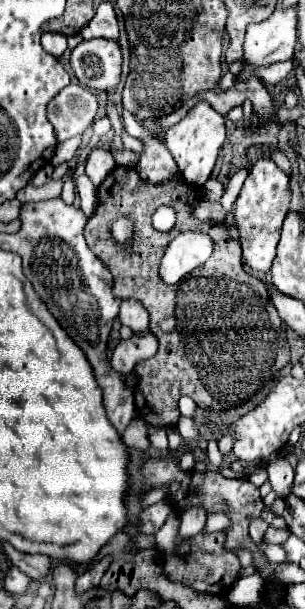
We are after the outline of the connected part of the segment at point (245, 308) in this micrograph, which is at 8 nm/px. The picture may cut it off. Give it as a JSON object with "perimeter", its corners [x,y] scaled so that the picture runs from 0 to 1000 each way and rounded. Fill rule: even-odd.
{"perimeter":[[[384,273],[364,286],[344,292],[344,299],[318,312],[318,348],[292,358],[275,376],[279,394],[305,417],[357,440],[370,450],[367,478],[377,489],[397,493],[449,493],[475,502],[495,522],[495,545],[521,558],[521,575],[508,585],[482,591],[456,591],[443,601],[443,611],[456,617],[449,637],[443,637],[443,654],[449,654],[449,677],[462,690],[548,703],[580,693],[587,673],[580,673],[580,657],[593,650],[639,654],[659,670],[698,670],[698,673],[738,673],[751,667],[770,667],[810,654],[830,650],[856,637],[856,631],[902,617],[941,594],[948,594],[948,568],[934,558],[934,535],[921,522],[902,512],[902,502],[882,496],[882,483],[869,476],[869,466],[823,450],[810,450],[790,437],[790,404],[777,391],[744,388],[738,368],[698,371],[685,365],[659,365],[633,355],[633,342],[659,325],[659,309],[607,302],[593,292],[574,292],[548,302],[475,302],[443,276],[403,276]],[[521,338],[561,338],[580,348],[580,365],[554,381],[521,381],[495,368],[495,355]],[[390,358],[423,358],[436,365],[436,404],[423,411],[397,411],[364,388],[364,371]],[[580,374],[613,374],[613,378],[652,378],[692,388],[705,407],[692,424],[659,437],[639,440],[620,453],[607,453],[587,466],[548,470],[521,456],[521,427],[528,417],[541,414],[541,404],[554,394],[580,388]]]}

